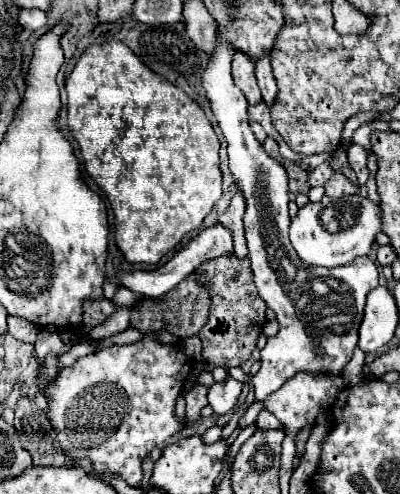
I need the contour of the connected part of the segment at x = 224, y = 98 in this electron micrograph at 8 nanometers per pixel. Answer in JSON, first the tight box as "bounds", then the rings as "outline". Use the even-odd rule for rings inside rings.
{"bounds":[203,38,379,400],"outline":[[[217,38],[211,60],[203,72],[203,88],[211,104],[211,112],[227,142],[229,170],[245,198],[243,224],[253,280],[259,296],[279,320],[279,334],[267,340],[267,346],[261,350],[261,368],[251,378],[255,398],[265,400],[297,372],[341,374],[357,346],[365,298],[369,290],[379,286],[379,274],[377,266],[367,256],[355,258],[345,266],[319,268],[307,266],[293,250],[287,236],[291,222],[287,206],[287,172],[279,160],[271,158],[263,150],[249,126],[247,98],[231,78],[231,62],[235,52],[237,50],[231,42]]]}

